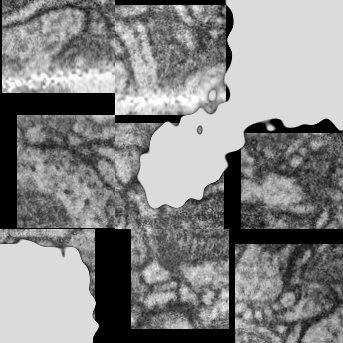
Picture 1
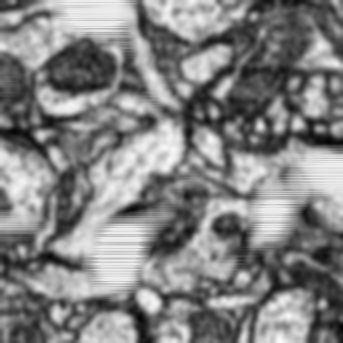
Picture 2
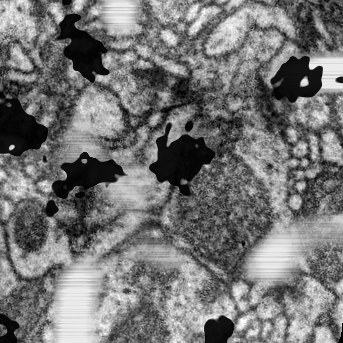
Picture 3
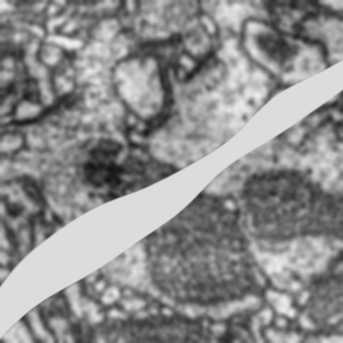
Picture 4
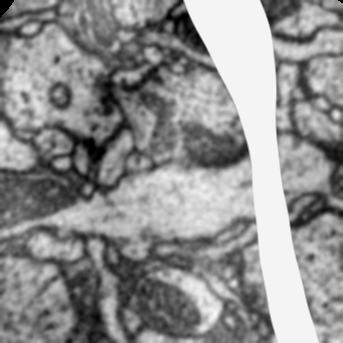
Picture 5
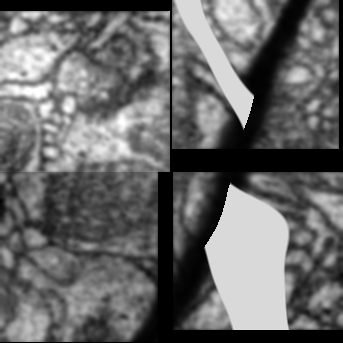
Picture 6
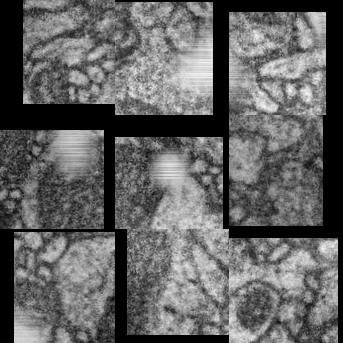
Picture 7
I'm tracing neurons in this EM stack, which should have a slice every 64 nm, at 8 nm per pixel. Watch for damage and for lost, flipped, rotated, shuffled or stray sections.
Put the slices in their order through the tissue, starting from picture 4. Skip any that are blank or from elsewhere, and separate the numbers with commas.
4, 7, 3, 6, 1, 2, 5

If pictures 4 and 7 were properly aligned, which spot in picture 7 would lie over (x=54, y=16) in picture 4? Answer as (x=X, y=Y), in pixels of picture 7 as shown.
(x=315, y=99)

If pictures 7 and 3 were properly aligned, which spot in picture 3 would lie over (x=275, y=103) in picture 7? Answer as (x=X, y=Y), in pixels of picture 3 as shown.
(x=110, y=39)

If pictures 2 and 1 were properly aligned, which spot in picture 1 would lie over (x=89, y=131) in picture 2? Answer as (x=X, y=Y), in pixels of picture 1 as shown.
(x=115, y=151)

